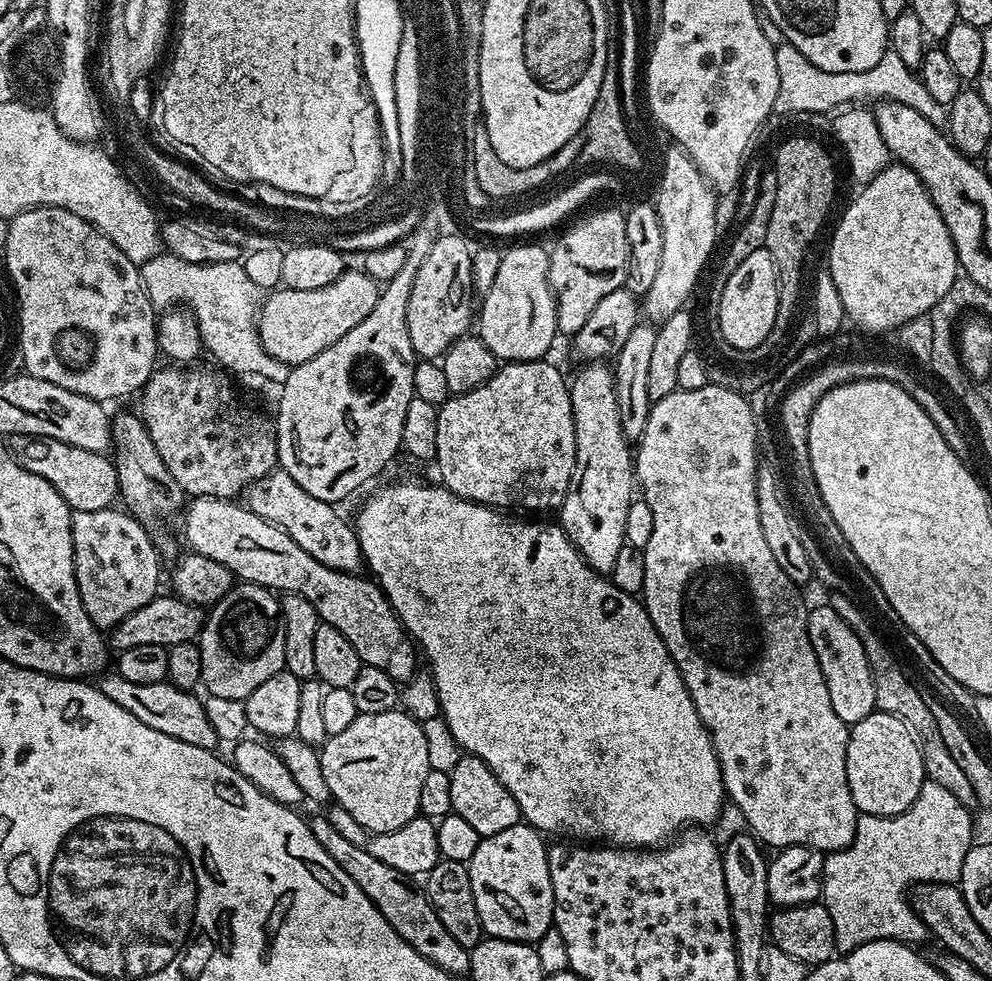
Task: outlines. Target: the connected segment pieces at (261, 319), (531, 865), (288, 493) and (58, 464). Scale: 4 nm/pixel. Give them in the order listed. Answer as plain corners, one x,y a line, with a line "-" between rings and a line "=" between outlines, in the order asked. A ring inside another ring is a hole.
346,270
337,280
330,282
330,286
322,286
322,290
281,287
269,291
263,297
256,322
266,354
289,366
322,354
322,350
334,346
342,334
354,330
354,326
374,310
381,291
381,285
363,270
=
521,822
510,826
510,830
498,830
498,834
483,837
478,850
474,850
467,863
470,886
474,890
474,906
478,906
478,918
489,937
535,942
553,927
555,900
554,890
550,886
549,845
544,844
543,838
545,839
533,825
=
283,470
269,472
246,489
247,496
246,507
250,511
290,534
290,538
294,538
294,542
298,542
298,546
302,546
310,558
318,558
322,566
330,566
335,572
356,574
361,571
364,555
355,527
349,521
347,524
333,505
322,502
322,498
314,498
314,494
306,494
306,490
302,490
302,486
298,486
290,474
=
9,436
6,447
18,466
30,470
30,474
46,478
73,512
97,512
109,507
112,499
117,499
116,466
105,453
82,450
49,436

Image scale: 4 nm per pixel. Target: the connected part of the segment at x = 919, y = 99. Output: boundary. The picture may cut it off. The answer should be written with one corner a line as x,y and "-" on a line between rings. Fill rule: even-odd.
891,50
884,53
880,64
865,72
823,72
818,66
807,62
800,62
800,65
788,73
788,70
780,73
780,93
776,99
775,111
780,112
824,112
828,108
827,100
836,104
840,100
840,84
848,80
848,92
853,96
853,101
860,102
865,96
866,99
875,101
877,97
883,100
902,102
903,105
911,106
923,117
928,118
935,126
942,128
947,125
947,107
940,104
931,97
919,79
919,75
906,66
898,54

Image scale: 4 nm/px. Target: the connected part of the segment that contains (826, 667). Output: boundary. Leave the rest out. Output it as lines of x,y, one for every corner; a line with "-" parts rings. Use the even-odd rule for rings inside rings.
824,602
809,611
808,637
810,646
814,646
818,666
822,666
822,678
826,678
826,691
830,694
830,706
834,706
834,714
838,714
844,724
851,726
877,711
872,667
866,658
866,650
858,634
846,626
842,614
838,614
831,603

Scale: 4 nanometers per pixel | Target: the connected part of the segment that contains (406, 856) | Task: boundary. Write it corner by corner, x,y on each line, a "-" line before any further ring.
329,803
324,815
342,838
349,840
354,846
366,849
368,853
373,854
374,858
378,858
380,862
386,863
391,869
398,870
409,878
416,877
416,874
420,874
420,876
427,875
427,872
433,869
438,860
441,859
440,851
438,850
436,824
428,817
418,814
396,831
373,833
371,835
366,828
358,824
347,813
341,804

